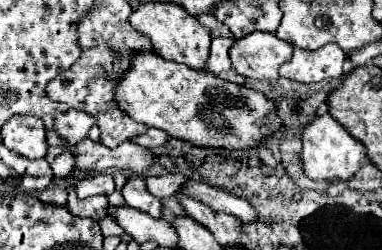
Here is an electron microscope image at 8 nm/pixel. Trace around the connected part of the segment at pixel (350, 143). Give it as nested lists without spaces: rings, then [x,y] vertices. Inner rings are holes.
[[[324,113],[310,119],[302,129],[300,163],[304,165],[306,177],[310,177],[312,181],[330,181],[334,177],[348,181],[356,171],[360,171],[366,165],[366,149],[338,121]]]

